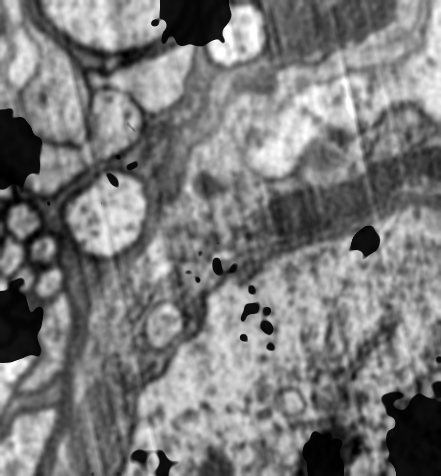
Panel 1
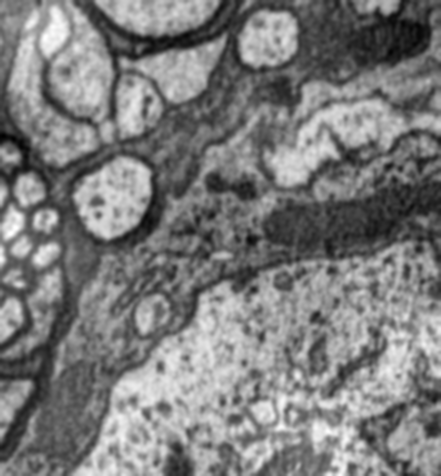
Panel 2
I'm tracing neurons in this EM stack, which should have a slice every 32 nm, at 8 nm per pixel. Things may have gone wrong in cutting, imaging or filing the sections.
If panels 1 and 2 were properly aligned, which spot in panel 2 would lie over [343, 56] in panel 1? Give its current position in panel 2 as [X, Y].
[370, 77]

